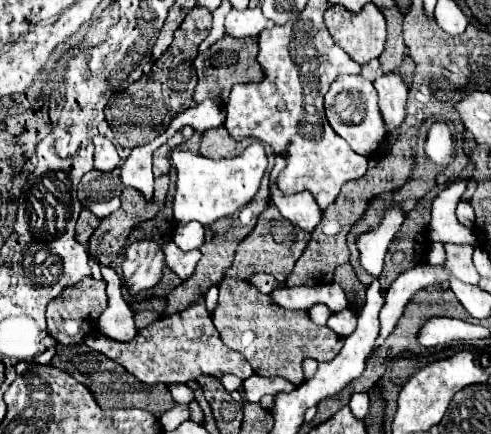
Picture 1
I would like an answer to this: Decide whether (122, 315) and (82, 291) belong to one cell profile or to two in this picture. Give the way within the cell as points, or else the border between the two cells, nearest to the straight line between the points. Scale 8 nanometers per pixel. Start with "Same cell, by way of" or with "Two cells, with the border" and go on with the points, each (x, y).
Two cells, with the border (95, 328), (97, 320), (101, 315), (101, 312), (103, 312), (103, 310), (105, 310), (105, 308), (107, 308), (108, 306), (106, 282), (103, 279)

